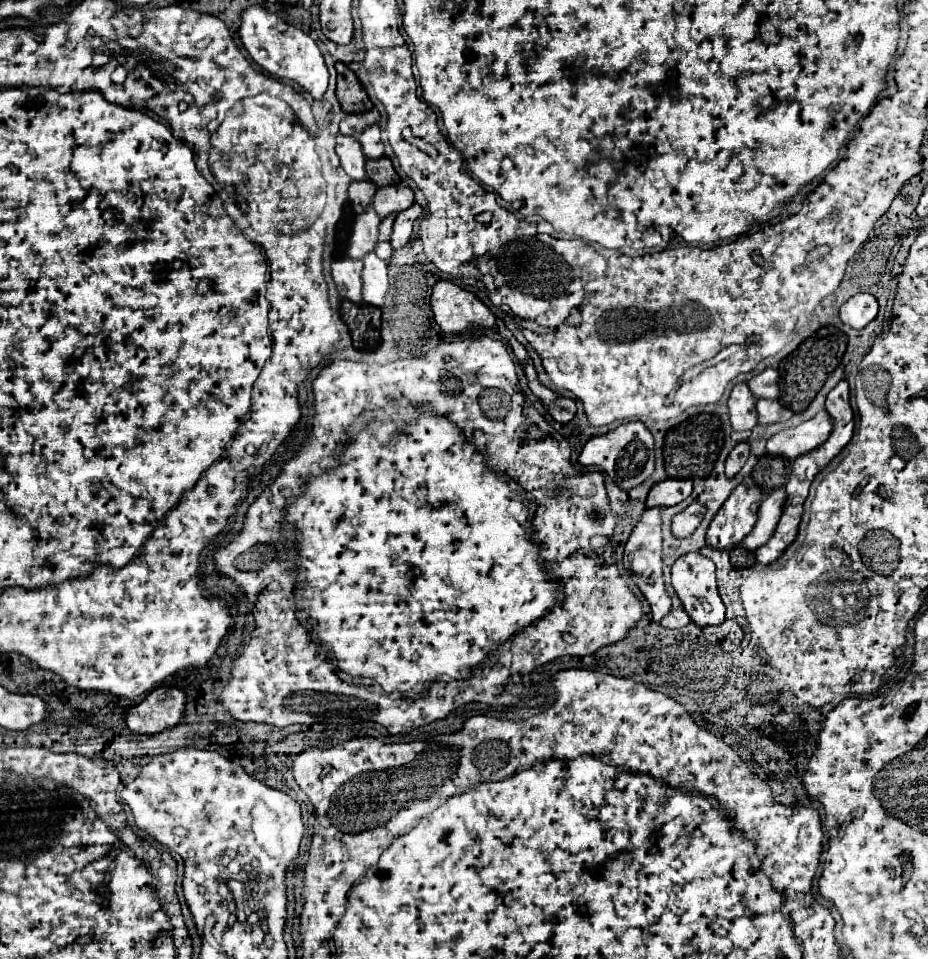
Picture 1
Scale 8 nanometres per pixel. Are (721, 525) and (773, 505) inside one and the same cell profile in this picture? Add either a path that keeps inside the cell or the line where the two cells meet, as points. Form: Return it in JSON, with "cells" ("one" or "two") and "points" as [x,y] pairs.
{"cells":"two","points":[[742,545],[743,539],[755,527],[758,519],[758,510],[762,500],[765,498],[765,494]]}

